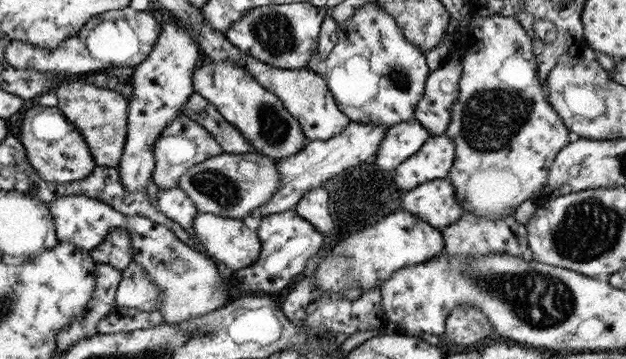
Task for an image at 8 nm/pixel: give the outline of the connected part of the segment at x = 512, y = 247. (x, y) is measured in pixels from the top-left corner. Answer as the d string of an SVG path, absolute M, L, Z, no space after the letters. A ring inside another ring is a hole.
M464 211L454 224L451 223L439 230L441 230L441 238L443 238L441 253L449 256L484 256L493 253L509 253L525 261L531 260L525 224L522 225L515 221L513 213L502 218L487 218Z

